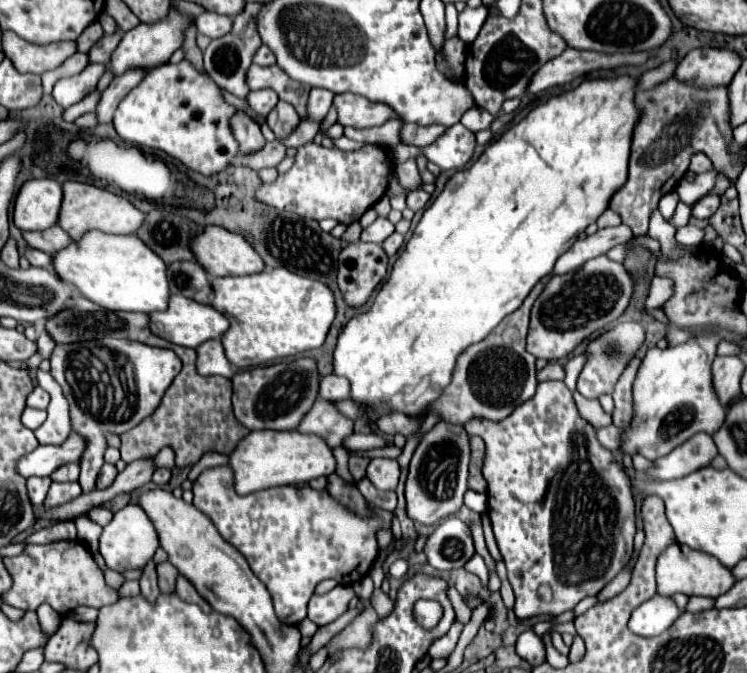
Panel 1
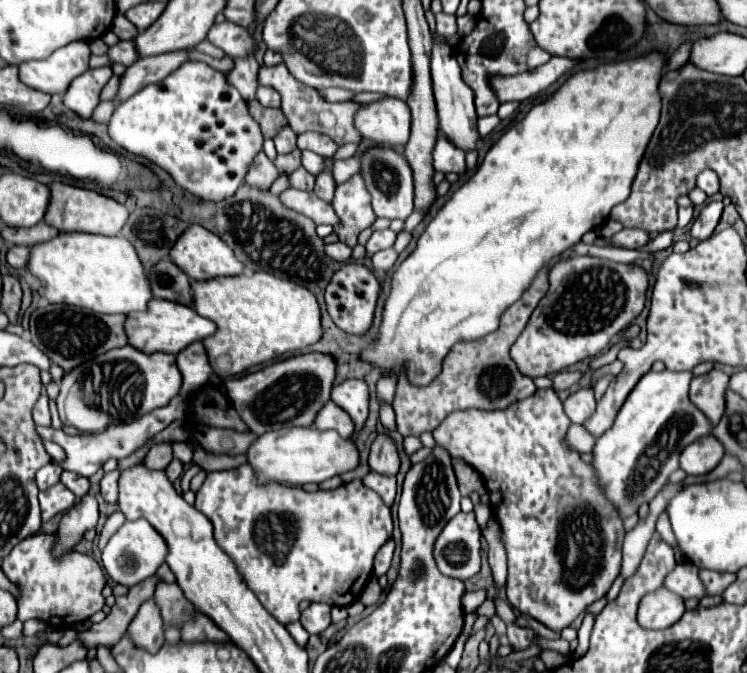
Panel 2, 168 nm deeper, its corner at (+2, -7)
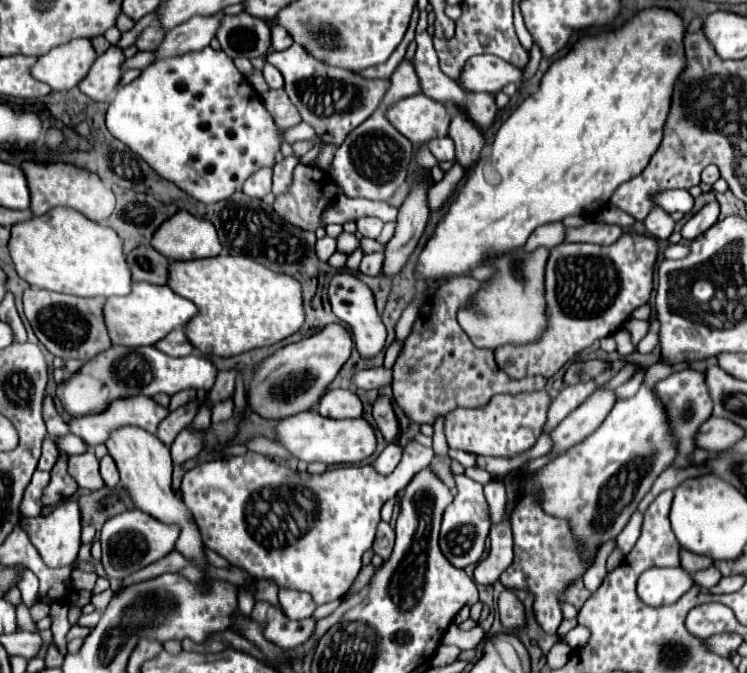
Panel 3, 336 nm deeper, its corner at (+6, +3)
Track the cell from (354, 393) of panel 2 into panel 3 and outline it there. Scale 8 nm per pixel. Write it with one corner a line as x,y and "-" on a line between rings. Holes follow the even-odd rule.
369,368
369,370
359,370
355,372
353,376
353,386
355,388
363,388
363,390
379,390
379,388
385,388
389,386
393,380
391,376
391,370
389,368

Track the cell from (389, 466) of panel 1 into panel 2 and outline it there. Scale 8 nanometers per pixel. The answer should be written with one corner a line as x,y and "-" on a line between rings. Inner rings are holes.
379,434
371,444
369,468
381,476
395,476
399,472
399,452
389,436

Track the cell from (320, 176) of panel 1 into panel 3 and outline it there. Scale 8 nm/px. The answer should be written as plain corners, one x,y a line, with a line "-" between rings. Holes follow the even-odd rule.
343,232
343,234
337,238
337,252
349,256
349,254
353,254
357,248
359,248
359,240
357,240
353,234

